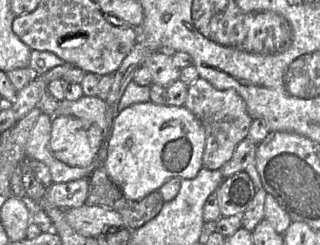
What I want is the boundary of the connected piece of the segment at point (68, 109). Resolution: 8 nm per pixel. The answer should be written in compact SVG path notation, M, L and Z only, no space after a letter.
M82 96L78 100L74 101L64 99L60 101L57 109L52 115L52 118L60 116L74 116L97 124L105 131L107 135L107 147L108 147L108 122L106 121L107 108L108 107L105 100L102 100L96 96Z

